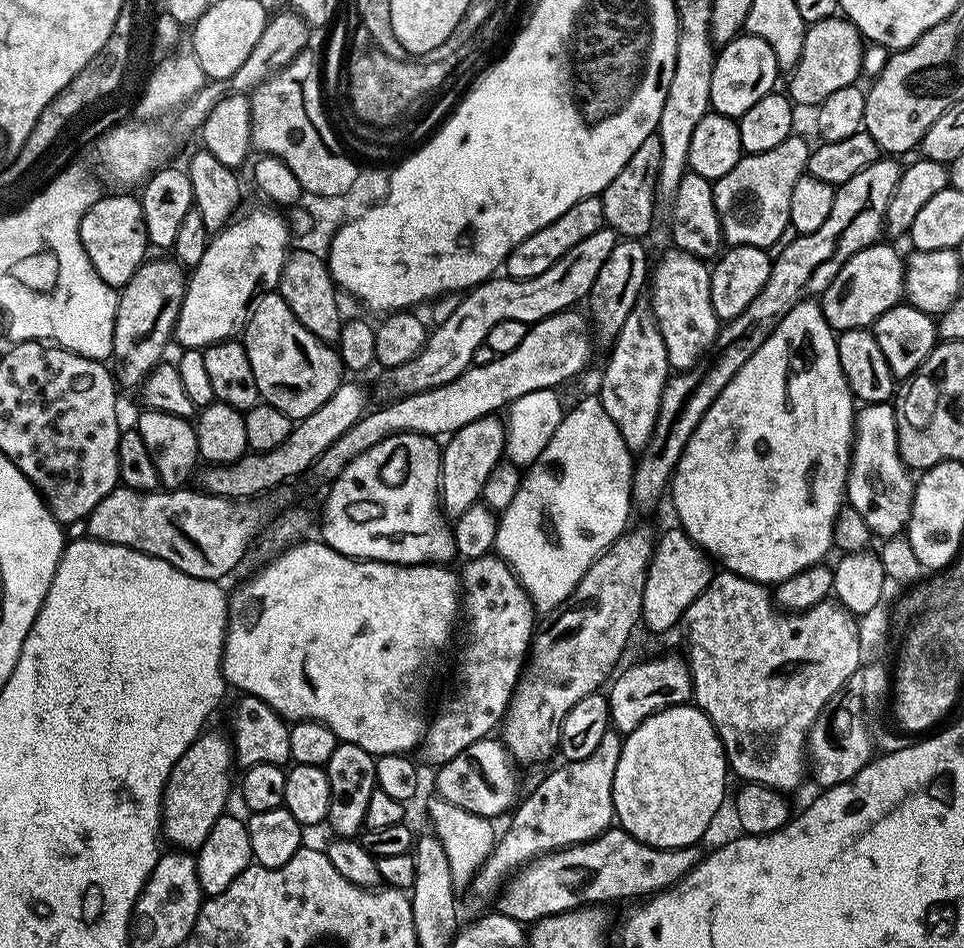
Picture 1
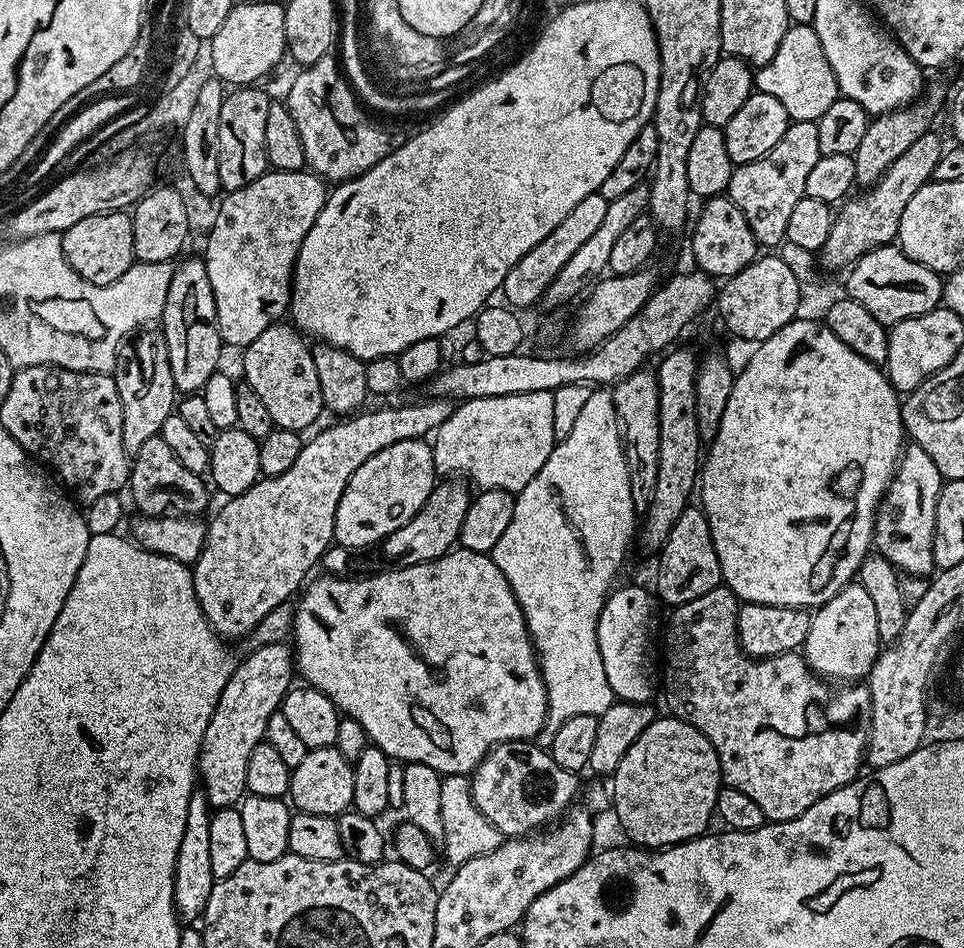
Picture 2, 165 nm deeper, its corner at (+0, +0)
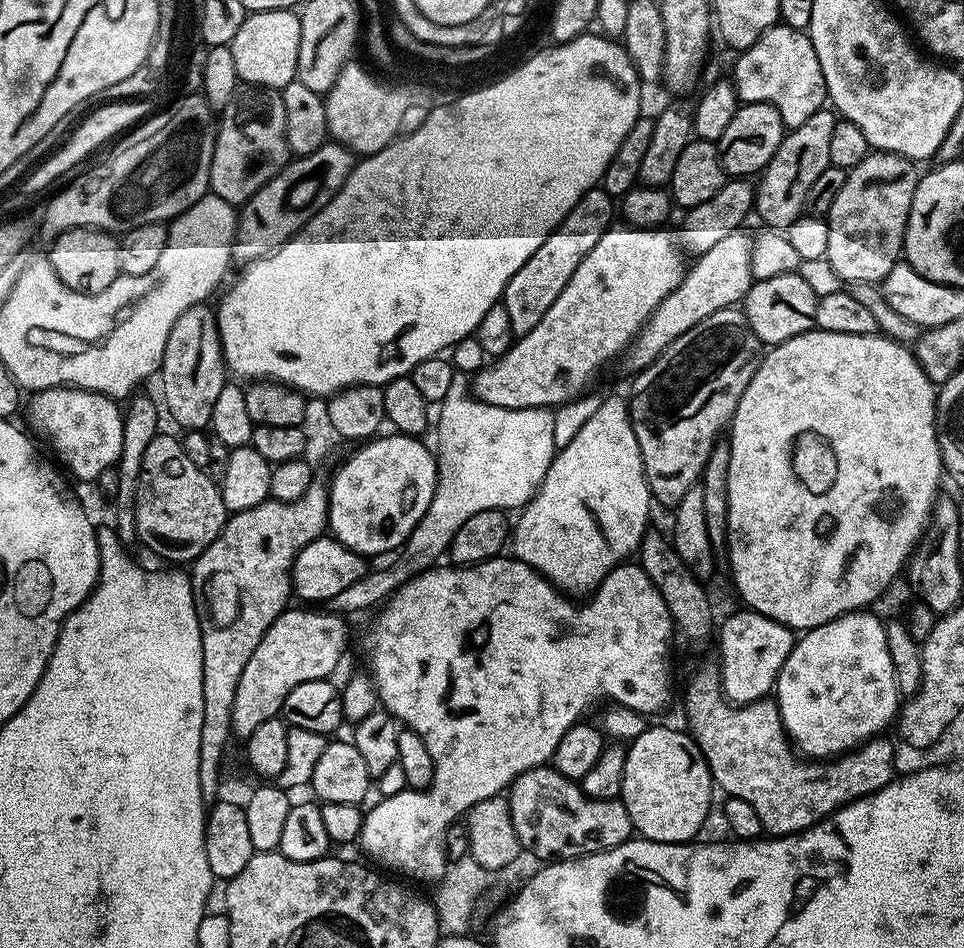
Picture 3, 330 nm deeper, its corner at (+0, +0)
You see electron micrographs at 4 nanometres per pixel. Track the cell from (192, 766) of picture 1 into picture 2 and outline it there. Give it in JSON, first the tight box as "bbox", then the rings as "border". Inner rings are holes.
{"bbox":[198,643,294,809],"border":[[[287,643],[264,644],[249,653],[237,663],[230,682],[226,682],[202,738],[198,780],[213,809],[234,808],[244,799],[250,753],[265,739],[270,718],[280,711],[284,695],[294,684],[294,652]]]}

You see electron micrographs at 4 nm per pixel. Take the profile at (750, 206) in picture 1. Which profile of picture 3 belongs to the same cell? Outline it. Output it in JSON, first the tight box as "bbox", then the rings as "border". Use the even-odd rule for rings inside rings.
{"bbox":[754,110,838,230],"border":[[[832,110],[815,112],[800,128],[793,128],[785,135],[778,146],[774,158],[759,173],[754,188],[754,212],[765,220],[772,230],[786,230],[805,211],[806,194],[810,186],[818,179],[818,174],[830,166],[830,138],[834,135],[834,126],[838,119]]]}

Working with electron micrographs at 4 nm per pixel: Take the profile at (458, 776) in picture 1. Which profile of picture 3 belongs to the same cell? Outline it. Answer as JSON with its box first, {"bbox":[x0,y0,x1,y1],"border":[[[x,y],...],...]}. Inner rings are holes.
{"bbox":[506,766,634,862],"border":[[[551,766],[526,770],[507,789],[506,797],[521,849],[532,851],[544,862],[574,860],[591,852],[604,852],[624,844],[634,832],[623,800],[592,800],[577,781],[558,774]]]}

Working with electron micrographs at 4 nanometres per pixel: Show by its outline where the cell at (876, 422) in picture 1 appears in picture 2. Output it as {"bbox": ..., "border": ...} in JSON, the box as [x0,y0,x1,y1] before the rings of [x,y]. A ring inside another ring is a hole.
{"bbox":[872,443,942,578],"border":[[[909,443],[876,510],[876,529],[872,531],[875,551],[901,573],[928,578],[937,571],[934,530],[941,483],[942,477],[938,466],[934,466],[934,458],[930,458],[922,446]]]}

